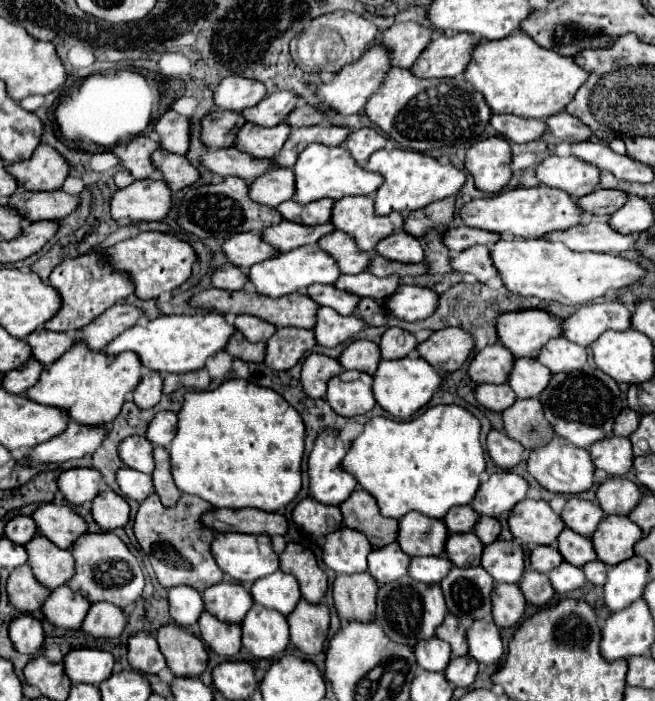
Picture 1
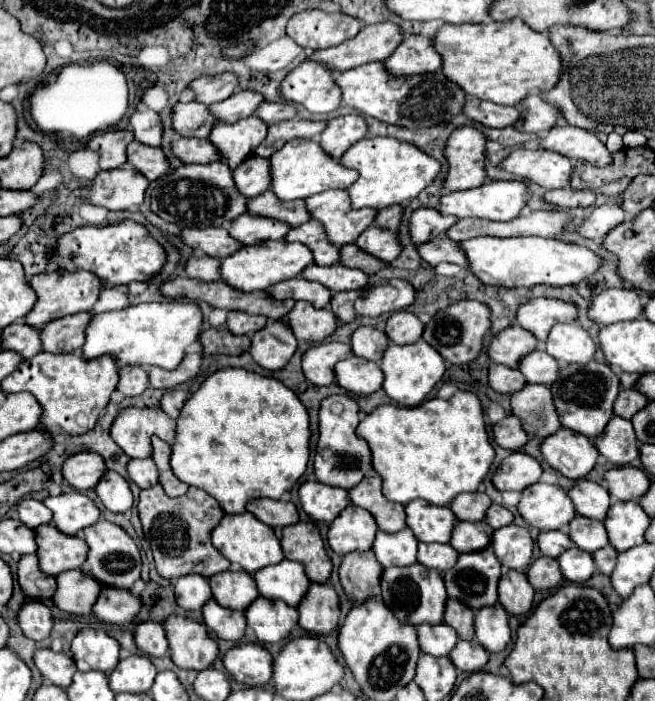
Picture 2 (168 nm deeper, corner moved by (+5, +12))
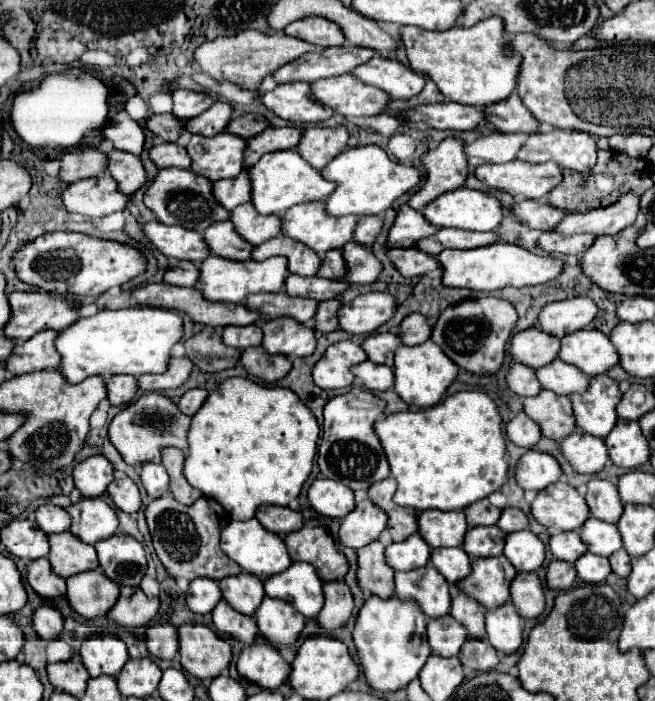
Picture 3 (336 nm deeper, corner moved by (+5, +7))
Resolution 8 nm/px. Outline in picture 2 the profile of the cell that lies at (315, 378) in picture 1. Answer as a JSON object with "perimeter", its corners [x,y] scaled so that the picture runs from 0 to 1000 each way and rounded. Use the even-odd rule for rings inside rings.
{"perimeter":[[[493,488],[475,494],[460,514],[463,534],[481,551],[502,551],[511,542],[508,536],[511,519],[518,514],[533,511],[533,505],[536,505],[533,491],[521,491],[521,488]]]}

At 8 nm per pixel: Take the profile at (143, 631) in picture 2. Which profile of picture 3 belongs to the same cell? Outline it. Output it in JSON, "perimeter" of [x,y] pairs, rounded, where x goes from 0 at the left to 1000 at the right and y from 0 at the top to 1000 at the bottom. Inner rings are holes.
{"perimeter":[[[261,889],[234,892],[224,897],[224,926],[234,937],[264,940],[273,932],[273,906],[270,894]]]}

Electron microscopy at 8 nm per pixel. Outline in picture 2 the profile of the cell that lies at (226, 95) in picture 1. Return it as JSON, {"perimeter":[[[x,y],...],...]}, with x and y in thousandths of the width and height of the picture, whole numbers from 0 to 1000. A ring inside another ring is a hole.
{"perimeter":[[[340,103],[331,108],[310,108],[292,117],[289,123],[301,134],[301,146],[328,148],[365,128],[365,108],[359,103]]]}

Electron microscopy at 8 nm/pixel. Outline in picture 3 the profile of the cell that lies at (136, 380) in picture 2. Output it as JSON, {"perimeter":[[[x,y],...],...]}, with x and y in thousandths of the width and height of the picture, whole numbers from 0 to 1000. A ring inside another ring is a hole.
{"perimeter":[[[173,535],[160,544],[160,549],[169,578],[194,578],[209,561],[209,541],[200,535]]]}

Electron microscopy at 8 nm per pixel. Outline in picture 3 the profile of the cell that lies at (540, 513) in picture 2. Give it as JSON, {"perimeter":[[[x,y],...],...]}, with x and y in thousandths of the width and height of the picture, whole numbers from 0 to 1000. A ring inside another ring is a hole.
{"perimeter":[[[860,689],[823,700],[820,712],[811,720],[811,729],[826,749],[850,749],[856,757],[878,757],[899,740],[899,723],[893,718],[893,709],[884,706],[878,695]],[[860,695],[866,706],[853,709],[850,700]]]}

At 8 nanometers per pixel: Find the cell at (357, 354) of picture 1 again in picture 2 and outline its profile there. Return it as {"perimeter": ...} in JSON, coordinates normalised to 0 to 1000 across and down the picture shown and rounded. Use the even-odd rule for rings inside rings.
{"perimeter":[[[551,465],[536,476],[536,499],[542,508],[579,516],[585,508],[585,499],[591,496],[591,479],[588,474],[569,468],[569,465]]]}

